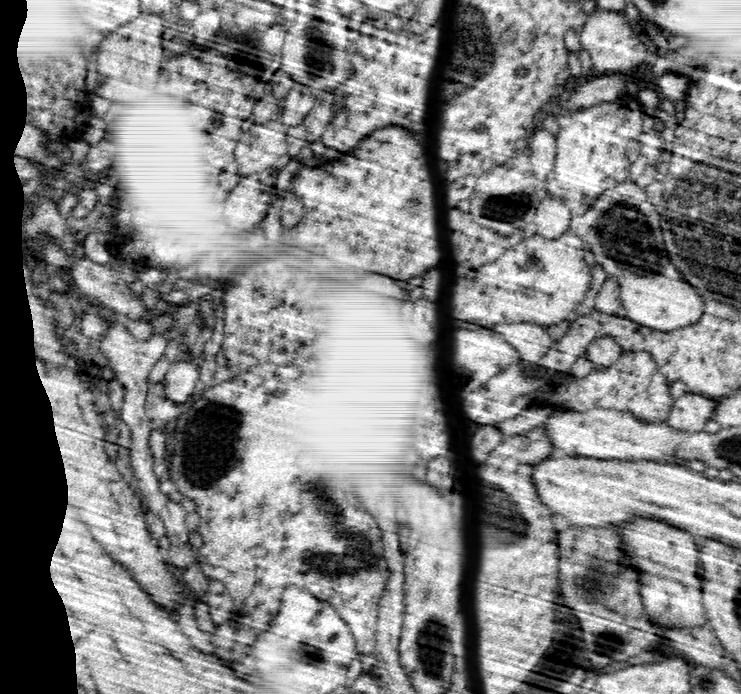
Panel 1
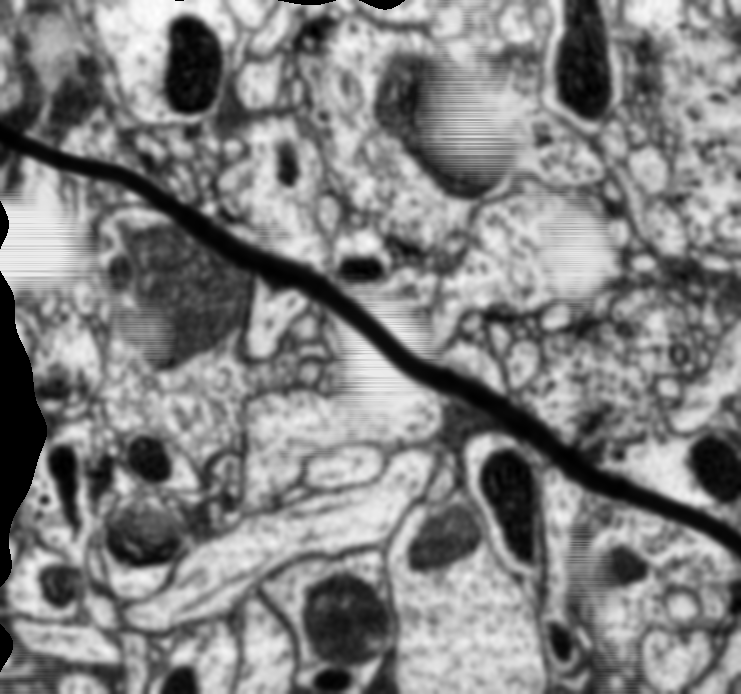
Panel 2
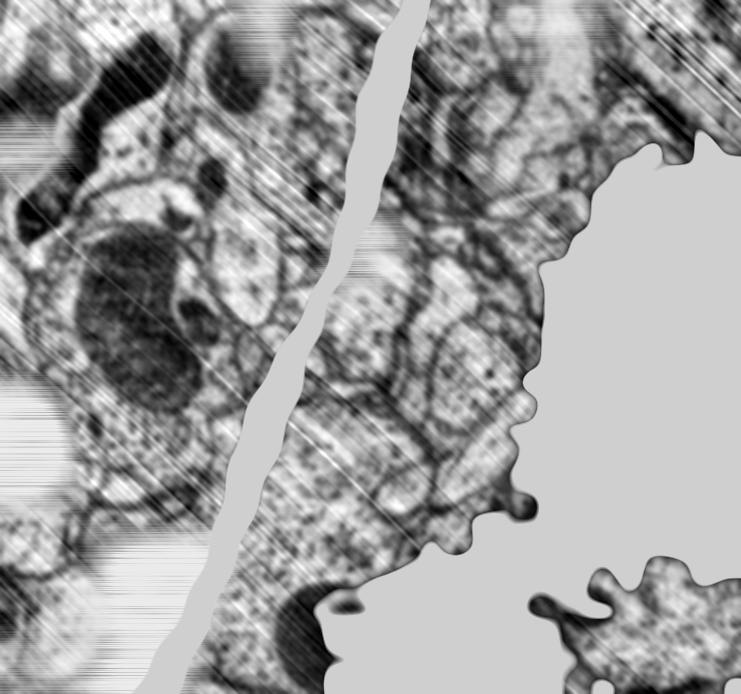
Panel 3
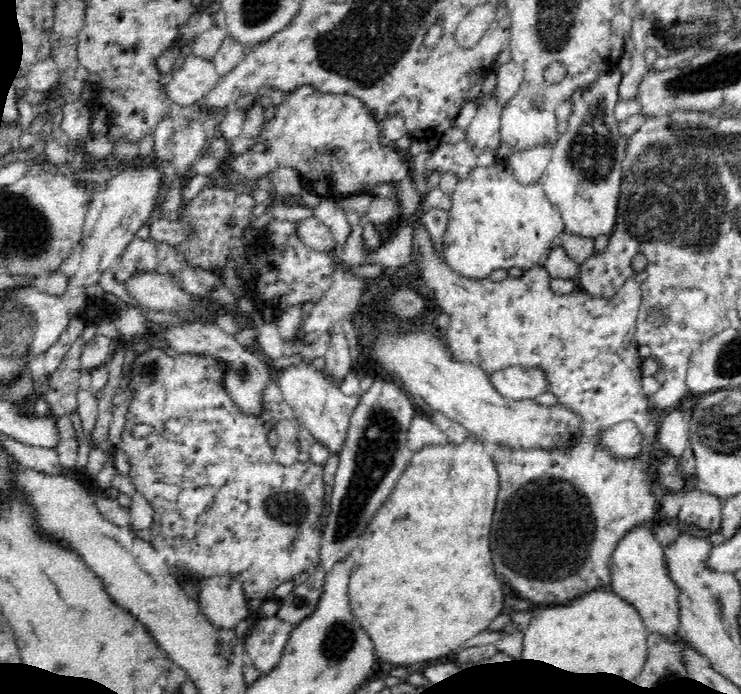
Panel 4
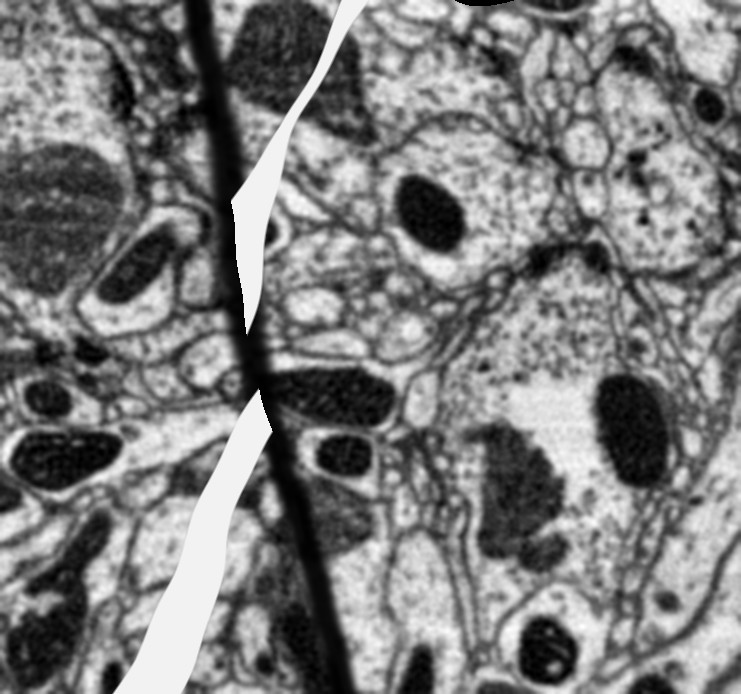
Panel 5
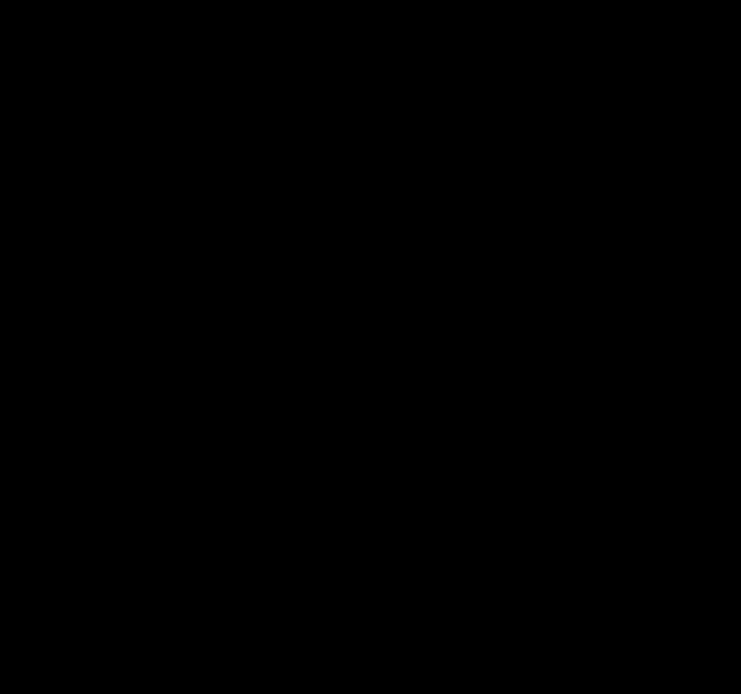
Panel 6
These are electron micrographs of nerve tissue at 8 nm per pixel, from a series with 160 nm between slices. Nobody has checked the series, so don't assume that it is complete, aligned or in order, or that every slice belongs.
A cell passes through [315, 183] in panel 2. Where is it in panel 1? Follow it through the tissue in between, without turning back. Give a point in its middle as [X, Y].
[590, 157]

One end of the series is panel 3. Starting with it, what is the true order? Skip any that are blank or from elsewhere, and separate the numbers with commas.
3, 4, 2, 1, 5

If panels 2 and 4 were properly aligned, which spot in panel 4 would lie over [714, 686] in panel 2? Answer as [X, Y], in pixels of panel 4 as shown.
[193, 620]

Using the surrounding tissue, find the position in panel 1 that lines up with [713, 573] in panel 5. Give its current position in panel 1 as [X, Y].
[139, 582]

